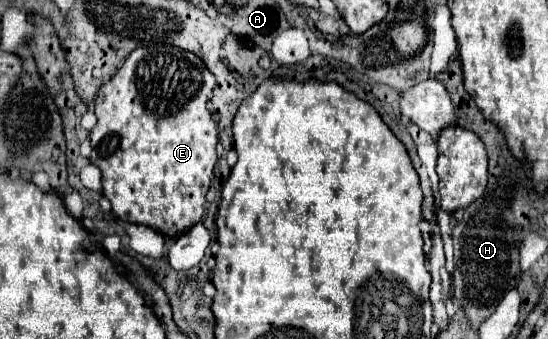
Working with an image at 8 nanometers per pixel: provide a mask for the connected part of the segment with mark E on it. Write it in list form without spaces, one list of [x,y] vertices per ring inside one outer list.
[[[152,46],[134,50],[124,66],[112,76],[96,96],[98,124],[90,132],[90,162],[102,172],[102,194],[110,200],[112,212],[132,224],[152,226],[164,236],[176,236],[198,224],[204,216],[204,196],[210,188],[212,172],[218,162],[218,128],[208,110],[210,94],[216,86],[214,74],[192,52],[176,46]]]

